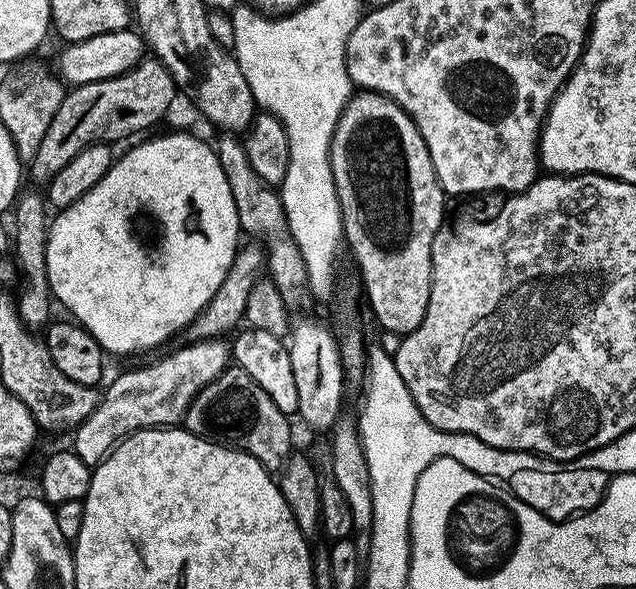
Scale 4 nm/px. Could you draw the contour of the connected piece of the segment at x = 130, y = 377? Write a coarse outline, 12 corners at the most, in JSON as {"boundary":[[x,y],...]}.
{"boundary":[[226,340],[192,341],[121,374],[73,431],[100,465],[139,429],[178,426],[229,368]]}

